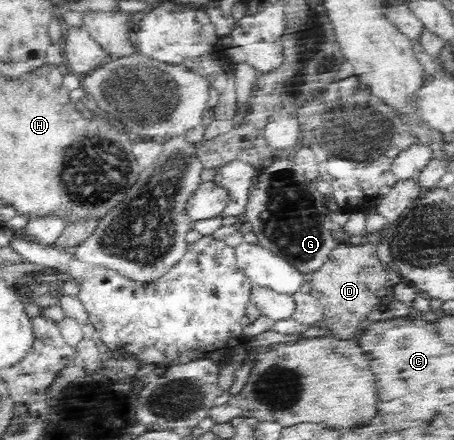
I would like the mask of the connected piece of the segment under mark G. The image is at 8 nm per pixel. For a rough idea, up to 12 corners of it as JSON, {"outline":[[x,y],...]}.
{"outline":[[291,156],[264,162],[247,210],[262,248],[304,274],[339,244],[328,198]]}

